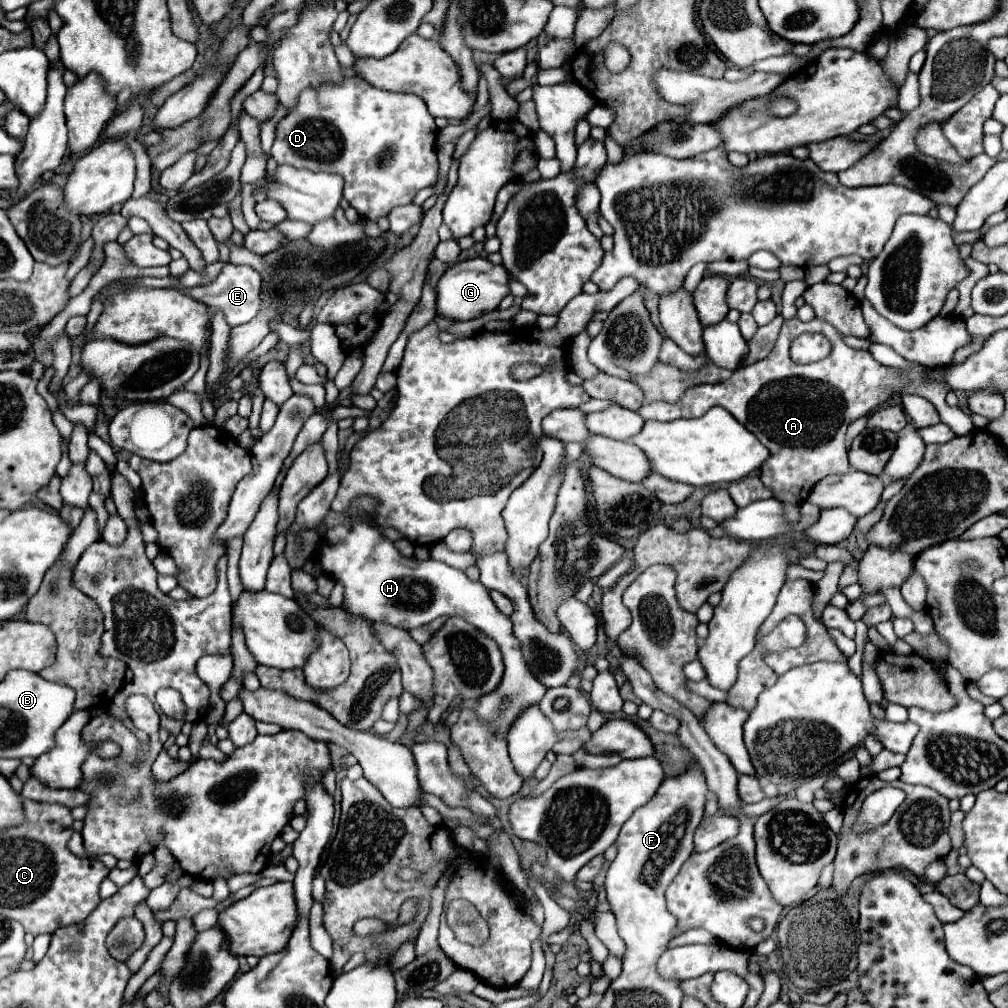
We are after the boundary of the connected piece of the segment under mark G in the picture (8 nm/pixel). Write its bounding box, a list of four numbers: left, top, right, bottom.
[436,257,510,321]

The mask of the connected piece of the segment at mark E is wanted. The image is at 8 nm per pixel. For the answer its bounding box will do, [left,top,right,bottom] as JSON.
[174,263,260,327]

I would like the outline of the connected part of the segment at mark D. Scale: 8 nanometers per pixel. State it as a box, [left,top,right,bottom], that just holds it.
[270,77,438,221]

